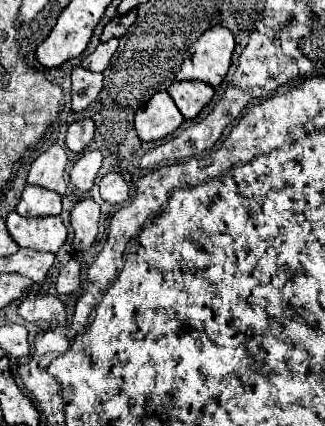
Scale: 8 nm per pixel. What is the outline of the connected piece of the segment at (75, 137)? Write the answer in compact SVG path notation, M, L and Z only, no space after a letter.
M91 118L73 122L67 130L67 148L75 154L81 154L87 144L93 140L93 132L95 132L95 124Z

